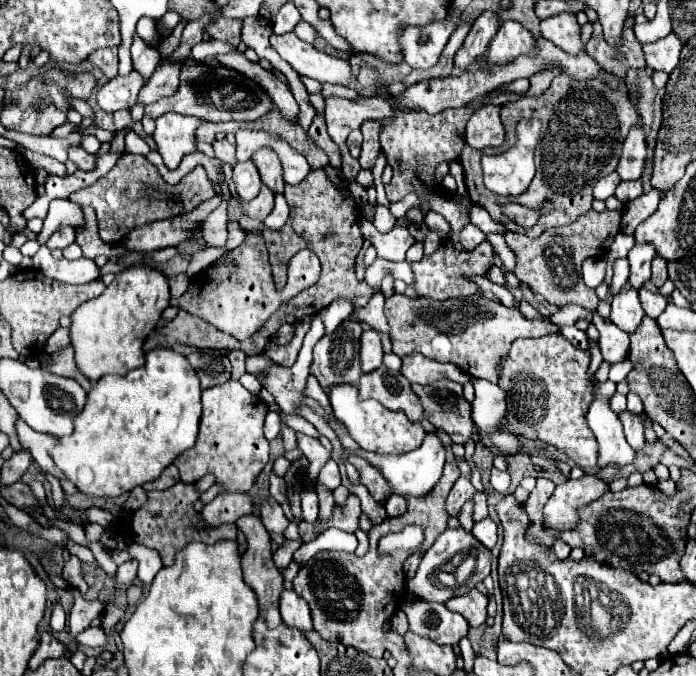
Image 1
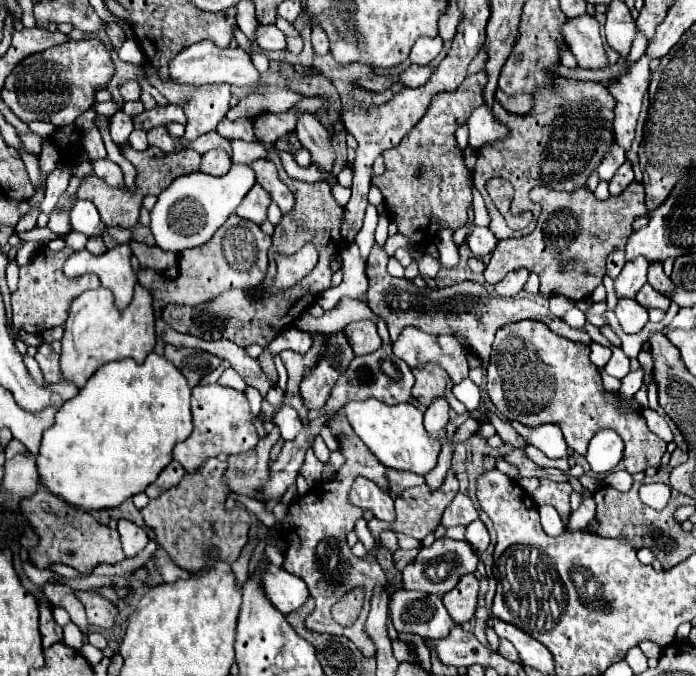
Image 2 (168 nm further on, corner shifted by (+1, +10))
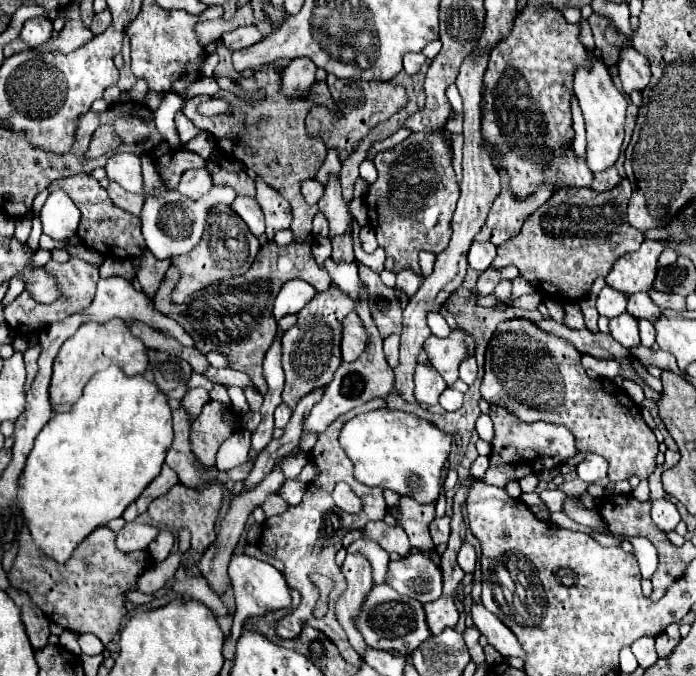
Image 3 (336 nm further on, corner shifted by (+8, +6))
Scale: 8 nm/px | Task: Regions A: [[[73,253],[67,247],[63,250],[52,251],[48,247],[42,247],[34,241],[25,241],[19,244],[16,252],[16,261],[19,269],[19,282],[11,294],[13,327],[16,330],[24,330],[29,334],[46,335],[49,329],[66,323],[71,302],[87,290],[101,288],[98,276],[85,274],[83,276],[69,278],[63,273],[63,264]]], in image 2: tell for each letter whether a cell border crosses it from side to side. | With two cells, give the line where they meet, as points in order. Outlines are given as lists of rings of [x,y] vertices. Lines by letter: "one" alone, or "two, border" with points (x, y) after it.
A: two, border (40, 246), (29, 261), (20, 267)

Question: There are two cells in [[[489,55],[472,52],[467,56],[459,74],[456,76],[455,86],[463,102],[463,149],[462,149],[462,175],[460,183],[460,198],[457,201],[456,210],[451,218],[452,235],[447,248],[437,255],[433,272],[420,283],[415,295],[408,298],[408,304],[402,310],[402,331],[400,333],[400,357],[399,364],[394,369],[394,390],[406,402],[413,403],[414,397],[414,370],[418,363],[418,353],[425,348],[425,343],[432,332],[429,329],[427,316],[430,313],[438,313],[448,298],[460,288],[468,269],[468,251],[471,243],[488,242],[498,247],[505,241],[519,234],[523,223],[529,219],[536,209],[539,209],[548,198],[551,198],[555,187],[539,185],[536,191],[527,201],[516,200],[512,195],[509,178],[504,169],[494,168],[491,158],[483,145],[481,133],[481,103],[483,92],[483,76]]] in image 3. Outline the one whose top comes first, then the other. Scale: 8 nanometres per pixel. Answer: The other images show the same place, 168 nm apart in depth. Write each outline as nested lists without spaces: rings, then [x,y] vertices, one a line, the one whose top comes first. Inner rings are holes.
[[[472,52],[467,56],[459,74],[456,76],[455,86],[463,102],[463,149],[462,149],[462,175],[460,183],[460,198],[457,201],[456,210],[451,218],[452,235],[447,248],[437,255],[433,272],[420,283],[415,295],[408,298],[408,304],[402,310],[402,331],[400,333],[400,357],[399,364],[394,369],[395,385],[394,390],[406,402],[413,403],[414,397],[414,370],[418,363],[418,353],[425,348],[425,343],[432,332],[429,329],[427,316],[430,313],[438,313],[448,298],[460,288],[468,269],[468,251],[471,243],[474,242],[476,234],[481,231],[482,225],[486,222],[487,216],[496,198],[499,196],[502,184],[498,169],[494,168],[491,158],[483,145],[481,133],[481,103],[483,92],[483,76],[489,55],[481,53],[477,55]]]
[[[498,169],[498,173],[502,184],[501,192],[481,231],[474,238],[474,241],[488,242],[496,247],[517,236],[523,223],[556,192],[555,187],[539,185],[527,201],[516,200],[511,193],[509,178],[504,169]]]

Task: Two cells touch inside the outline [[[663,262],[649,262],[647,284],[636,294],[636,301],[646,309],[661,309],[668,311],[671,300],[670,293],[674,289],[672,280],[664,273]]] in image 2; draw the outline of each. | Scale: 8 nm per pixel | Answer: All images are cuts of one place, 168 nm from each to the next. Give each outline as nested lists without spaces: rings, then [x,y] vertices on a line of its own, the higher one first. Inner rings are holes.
[[[649,262],[647,270],[647,283],[651,284],[662,295],[670,296],[674,289],[672,280],[664,273],[663,262]]]
[[[649,283],[644,284],[644,286],[640,288],[635,299],[646,309],[661,309],[663,311],[668,311],[671,303],[669,296],[662,295],[656,291],[654,287],[651,287]]]

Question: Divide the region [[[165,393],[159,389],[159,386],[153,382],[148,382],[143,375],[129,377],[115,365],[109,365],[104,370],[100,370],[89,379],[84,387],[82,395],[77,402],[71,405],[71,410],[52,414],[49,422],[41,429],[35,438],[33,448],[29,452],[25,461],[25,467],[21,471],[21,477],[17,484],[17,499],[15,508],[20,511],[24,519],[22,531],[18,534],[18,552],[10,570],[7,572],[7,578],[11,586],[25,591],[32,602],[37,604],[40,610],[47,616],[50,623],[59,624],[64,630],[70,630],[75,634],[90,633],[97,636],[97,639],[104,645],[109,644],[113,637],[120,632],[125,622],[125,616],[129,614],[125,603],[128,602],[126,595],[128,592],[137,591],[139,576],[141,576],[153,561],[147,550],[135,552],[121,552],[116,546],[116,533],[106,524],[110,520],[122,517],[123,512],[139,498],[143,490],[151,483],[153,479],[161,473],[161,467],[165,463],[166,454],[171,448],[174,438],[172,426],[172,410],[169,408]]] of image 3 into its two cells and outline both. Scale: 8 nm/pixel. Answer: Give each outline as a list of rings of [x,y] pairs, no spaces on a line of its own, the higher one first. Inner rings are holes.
[[[109,365],[89,379],[71,410],[52,414],[35,438],[17,484],[15,508],[20,511],[35,547],[59,565],[68,560],[79,543],[100,526],[122,517],[143,490],[161,473],[174,438],[172,410],[165,393],[143,375],[129,377]]]
[[[23,525],[17,538],[17,556],[7,572],[11,586],[25,591],[50,623],[55,622],[75,634],[93,634],[104,645],[112,642],[117,632],[121,631],[125,616],[129,614],[125,608],[127,593],[137,591],[139,576],[153,564],[149,552],[121,552],[116,546],[116,533],[107,525],[100,526],[84,538],[68,563],[62,565],[48,559],[35,547],[26,525]]]

